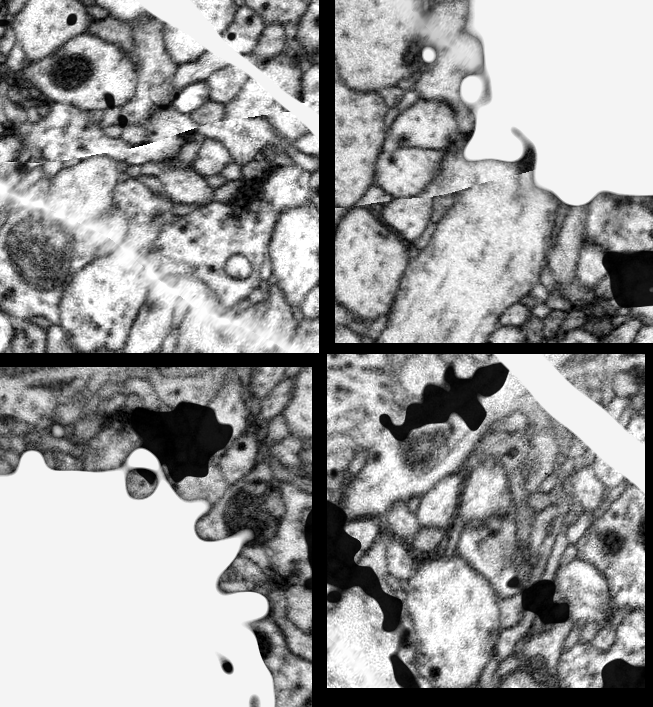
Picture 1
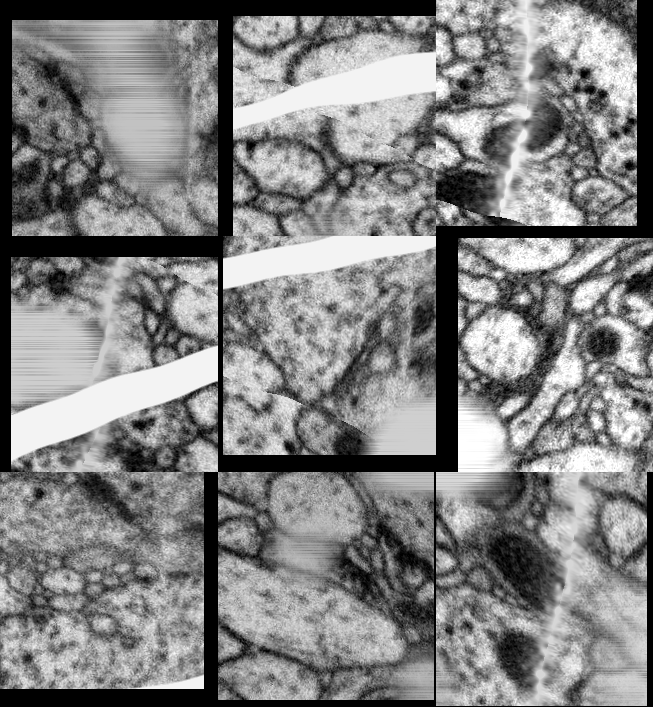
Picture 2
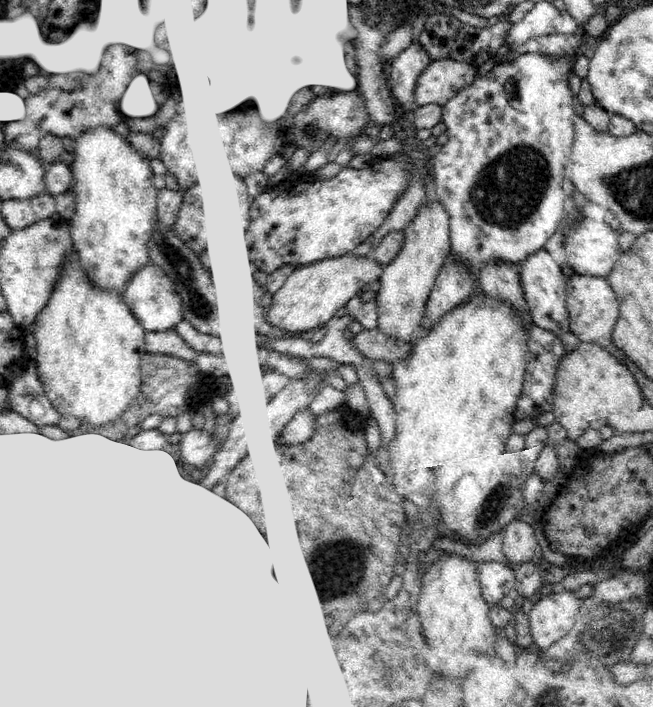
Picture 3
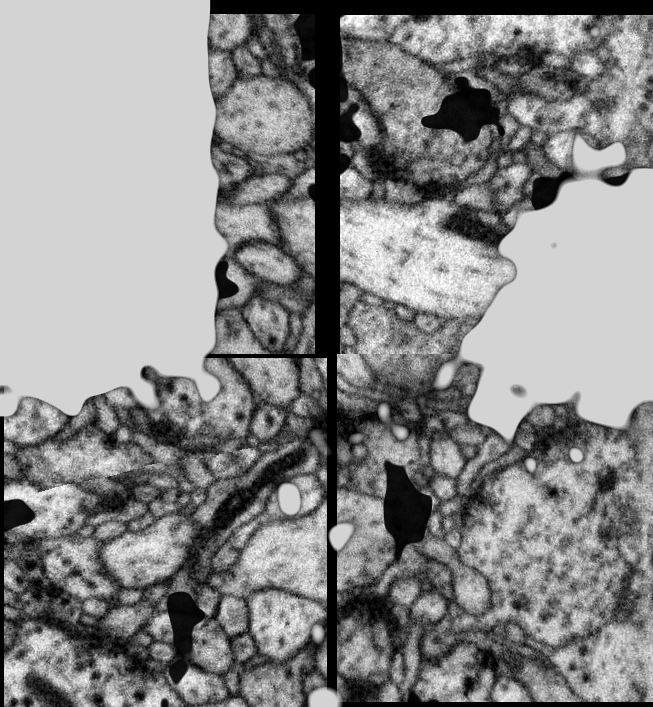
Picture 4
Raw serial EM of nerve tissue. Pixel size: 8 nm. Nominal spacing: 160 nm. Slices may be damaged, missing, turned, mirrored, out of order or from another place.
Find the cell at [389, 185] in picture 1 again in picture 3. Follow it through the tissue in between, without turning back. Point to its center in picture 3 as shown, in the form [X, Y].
[592, 306]

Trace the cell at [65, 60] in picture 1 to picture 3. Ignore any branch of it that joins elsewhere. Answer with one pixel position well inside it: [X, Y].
[150, 295]

